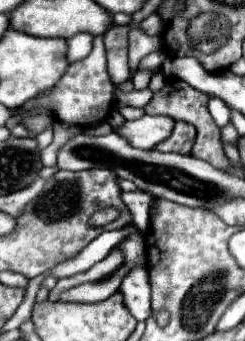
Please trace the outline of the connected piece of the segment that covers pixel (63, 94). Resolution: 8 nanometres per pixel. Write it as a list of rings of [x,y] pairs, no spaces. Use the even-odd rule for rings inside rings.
[[[95,36],[93,38],[93,50],[87,58],[73,62],[67,72],[63,74],[63,78],[57,82],[57,86],[53,88],[49,98],[43,100],[29,100],[23,108],[31,110],[35,106],[53,106],[55,108],[55,116],[63,122],[73,122],[77,126],[91,126],[99,120],[105,120],[107,116],[107,108],[113,108],[113,82],[109,80],[107,74],[107,59],[105,46],[103,46],[103,36]]]

